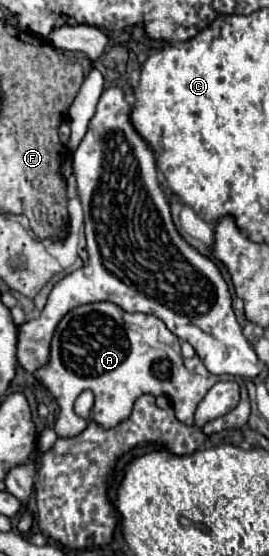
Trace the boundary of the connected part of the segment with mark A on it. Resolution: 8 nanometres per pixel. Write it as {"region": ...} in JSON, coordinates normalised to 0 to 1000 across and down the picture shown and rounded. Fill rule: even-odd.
{"region":[[[331,545],[331,549],[286,552],[271,563],[249,563],[219,577],[219,585],[212,585],[212,592],[197,599],[182,649],[175,649],[175,656],[160,656],[160,660],[145,660],[130,667],[130,682],[160,696],[175,696],[190,703],[190,710],[204,714],[204,721],[219,725],[227,739],[219,739],[219,750],[212,750],[212,761],[204,761],[212,786],[286,786],[294,779],[309,779],[309,772],[323,772],[331,757],[353,757],[383,772],[420,772],[428,764],[450,764],[487,746],[487,736],[494,736],[502,721],[524,710],[539,710],[539,707],[576,710],[576,714],[621,710],[628,721],[636,721],[636,732],[651,736],[651,750],[665,750],[665,757],[680,757],[688,764],[710,764],[725,736],[747,725],[747,718],[762,714],[762,707],[799,689],[844,685],[844,682],[888,689],[888,696],[896,696],[896,721],[844,746],[770,761],[762,764],[762,779],[792,782],[792,779],[814,779],[814,775],[859,772],[859,768],[896,772],[896,768],[918,764],[918,754],[933,746],[933,732],[926,732],[926,718],[918,718],[918,696],[911,696],[911,685],[896,678],[814,678],[814,674],[792,674],[792,671],[770,667],[770,660],[747,653],[747,646],[732,638],[717,646],[680,646],[673,642],[665,610],[613,588],[613,581],[599,574],[584,574],[569,567],[524,567],[524,563],[472,567],[428,545]],[[316,700],[338,700],[353,707],[353,728],[346,728],[346,739],[338,739],[331,754],[309,754],[309,750],[294,750],[271,739],[279,718]]]}

